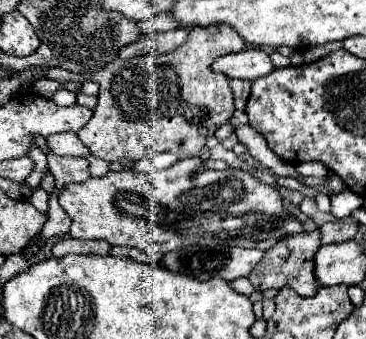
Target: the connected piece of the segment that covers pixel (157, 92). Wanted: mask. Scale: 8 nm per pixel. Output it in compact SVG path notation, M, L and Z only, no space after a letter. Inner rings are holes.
M208 27L208 31L190 29L188 39L170 53L140 55L128 61L114 59L94 73L100 85L98 105L86 129L78 133L90 155L108 163L170 151L184 157L196 157L208 137L234 115L234 95L230 77L210 71L210 65L228 53L244 51L246 43L232 27Z

